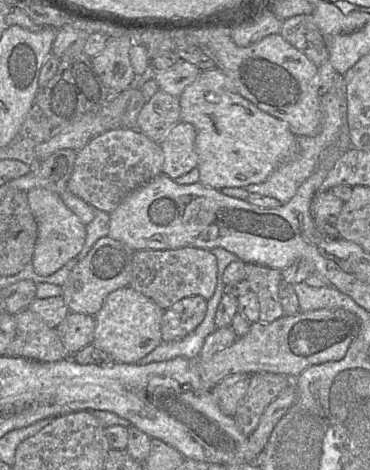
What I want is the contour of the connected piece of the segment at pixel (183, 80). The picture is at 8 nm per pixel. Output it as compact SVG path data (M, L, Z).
M180 60L168 69L155 70L149 67L146 72L139 75L135 74L134 80L131 82L129 88L139 88L149 79L154 79L160 90L169 93L175 97L179 97L184 91L185 87L191 84L201 70L191 64L190 62Z

